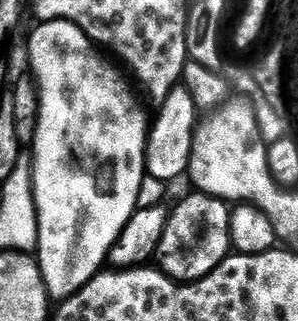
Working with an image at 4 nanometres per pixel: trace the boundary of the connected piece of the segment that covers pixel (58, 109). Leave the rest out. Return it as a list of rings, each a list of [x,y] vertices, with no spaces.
[[[50,19],[36,25],[29,39],[29,63],[39,88],[39,106],[32,128],[31,164],[37,210],[35,260],[50,300],[64,301],[99,274],[101,265],[108,260],[109,250],[116,245],[120,233],[138,209],[139,189],[147,178],[145,143],[149,139],[151,119],[145,116],[129,84],[130,76],[124,70],[121,72],[105,56],[108,54],[73,23]]]

